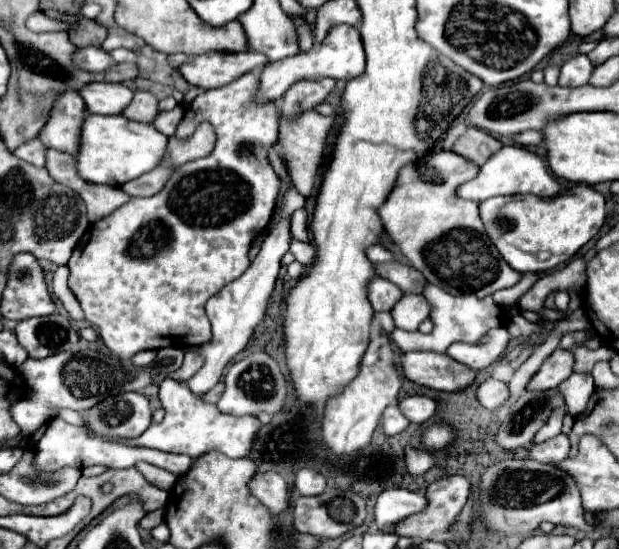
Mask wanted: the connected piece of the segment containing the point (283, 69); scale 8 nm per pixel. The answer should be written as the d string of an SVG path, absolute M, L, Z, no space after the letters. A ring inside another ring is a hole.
M336 26L336 30L330 32L330 36L326 36L326 42L322 42L322 44L314 42L314 48L310 52L298 52L294 58L266 64L262 70L262 76L260 76L260 84L258 84L254 102L262 102L262 104L278 102L284 96L284 92L302 78L316 80L322 76L330 76L334 80L352 80L364 72L364 66L366 66L366 58L364 58L364 48L362 48L362 38L360 38L358 28Z

